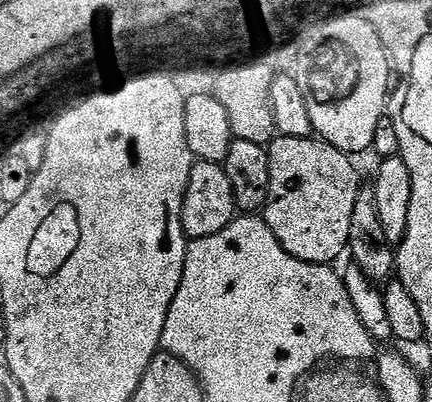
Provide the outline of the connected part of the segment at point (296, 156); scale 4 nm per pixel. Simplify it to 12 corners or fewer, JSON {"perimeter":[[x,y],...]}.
{"perimeter":[[273,137],[264,222],[294,259],[345,256],[353,158]]}

